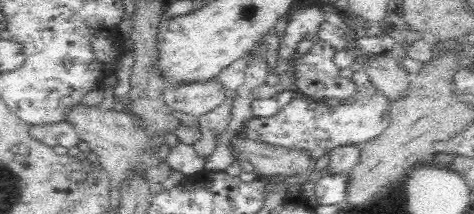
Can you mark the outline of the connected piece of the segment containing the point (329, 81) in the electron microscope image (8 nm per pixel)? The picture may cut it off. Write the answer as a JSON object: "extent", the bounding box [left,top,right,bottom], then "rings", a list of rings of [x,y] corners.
{"extent":[293,41,356,100],"rings":[[[319,41],[304,56],[293,61],[293,76],[296,80],[296,93],[307,95],[314,100],[326,97],[342,99],[356,89],[349,79],[341,78],[332,62],[335,49],[327,42]]]}

